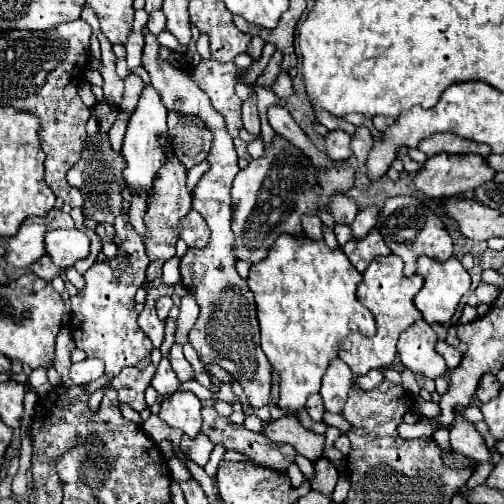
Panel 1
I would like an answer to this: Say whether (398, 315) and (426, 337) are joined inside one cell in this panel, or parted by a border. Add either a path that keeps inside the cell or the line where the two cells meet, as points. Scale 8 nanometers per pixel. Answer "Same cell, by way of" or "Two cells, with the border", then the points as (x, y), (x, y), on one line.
Two cells, with the border (398, 355), (397, 345), (401, 333), (404, 333), (410, 326), (413, 326), (413, 323), (415, 321), (422, 320)

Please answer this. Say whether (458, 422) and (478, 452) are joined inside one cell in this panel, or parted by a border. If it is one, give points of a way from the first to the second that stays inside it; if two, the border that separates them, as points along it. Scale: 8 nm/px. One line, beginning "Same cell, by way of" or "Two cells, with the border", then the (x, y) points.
Same cell, by way of (465, 439)

